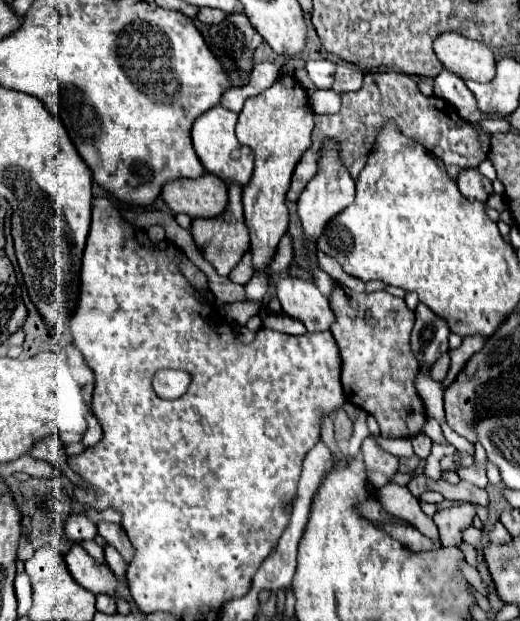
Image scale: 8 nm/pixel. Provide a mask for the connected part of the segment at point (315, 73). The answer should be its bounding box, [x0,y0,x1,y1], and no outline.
[305,59,335,89]

